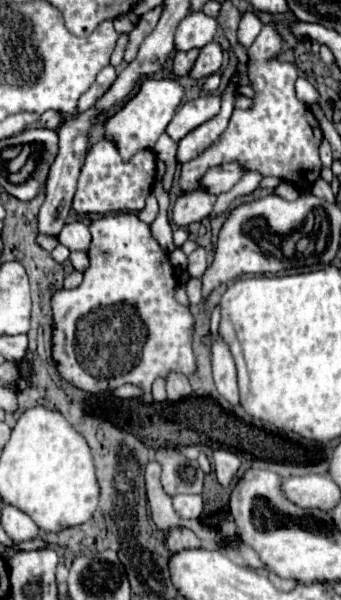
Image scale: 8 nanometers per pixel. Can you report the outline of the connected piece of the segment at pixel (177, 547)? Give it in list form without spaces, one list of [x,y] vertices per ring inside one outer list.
[[[178,528],[178,530],[170,530],[168,540],[166,540],[166,548],[170,554],[182,552],[182,550],[192,550],[192,548],[202,548],[200,538],[186,528]]]

